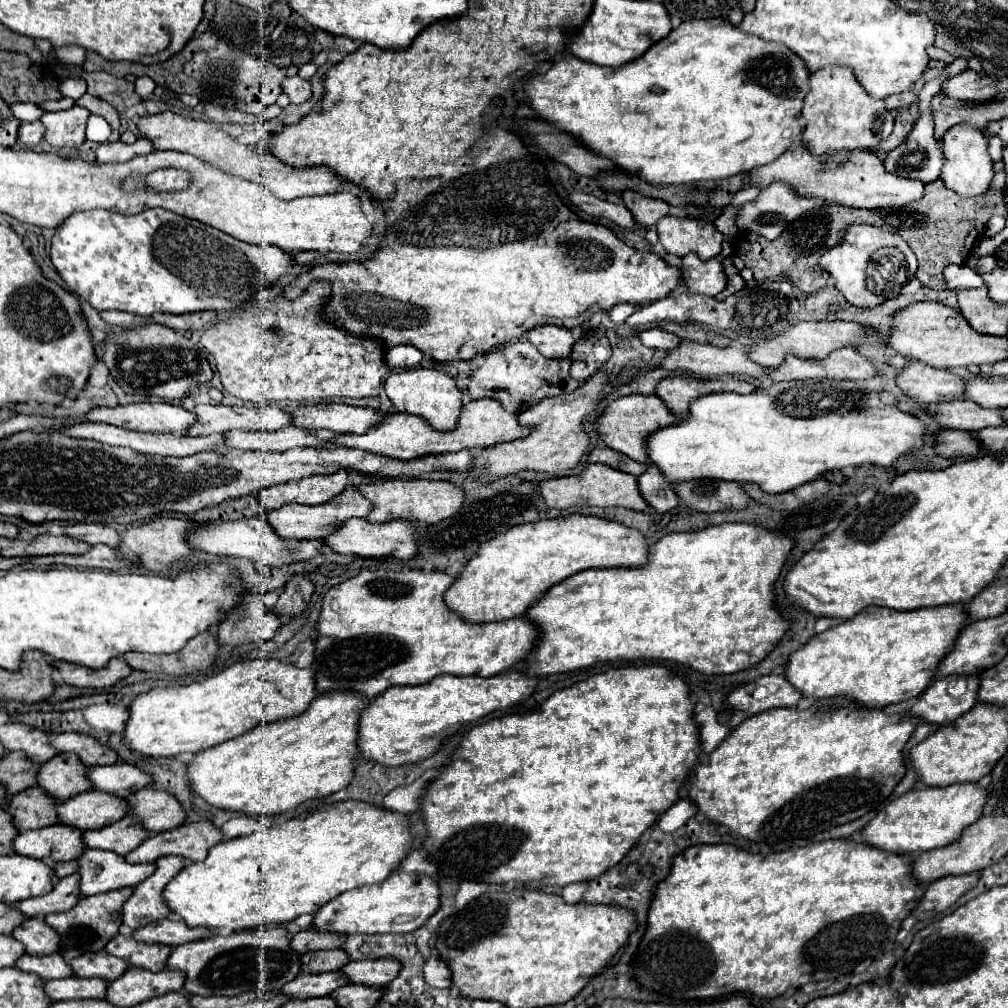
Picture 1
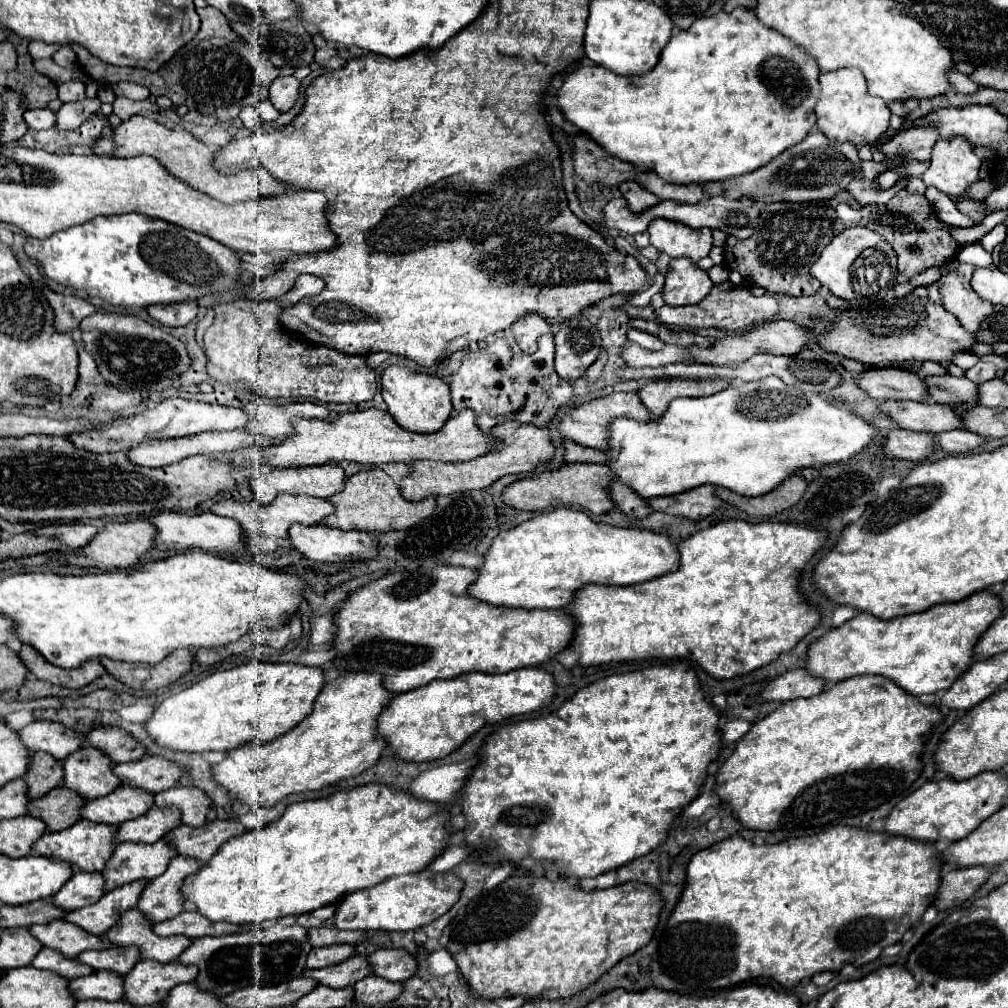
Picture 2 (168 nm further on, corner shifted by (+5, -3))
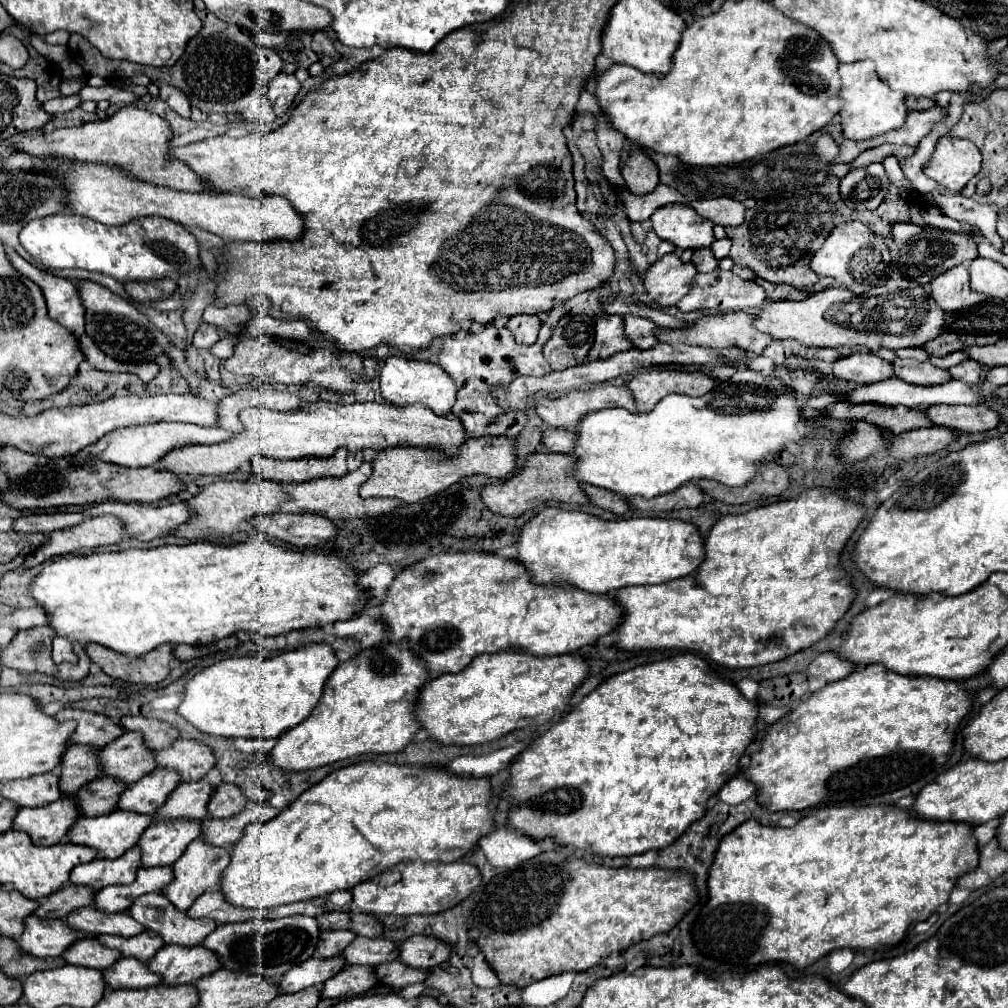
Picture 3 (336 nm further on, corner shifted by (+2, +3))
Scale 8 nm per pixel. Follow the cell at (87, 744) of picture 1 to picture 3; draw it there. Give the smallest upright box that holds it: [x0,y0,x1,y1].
[119,717,179,751]

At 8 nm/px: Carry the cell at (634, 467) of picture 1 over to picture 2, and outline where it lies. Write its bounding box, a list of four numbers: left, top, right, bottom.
[564,441,608,465]

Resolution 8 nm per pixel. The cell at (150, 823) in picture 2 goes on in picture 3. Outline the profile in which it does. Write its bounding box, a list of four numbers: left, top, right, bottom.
[153,781,213,821]

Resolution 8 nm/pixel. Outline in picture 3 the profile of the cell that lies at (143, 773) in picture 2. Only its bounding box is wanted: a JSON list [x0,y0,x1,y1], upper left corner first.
[153,739,213,783]

